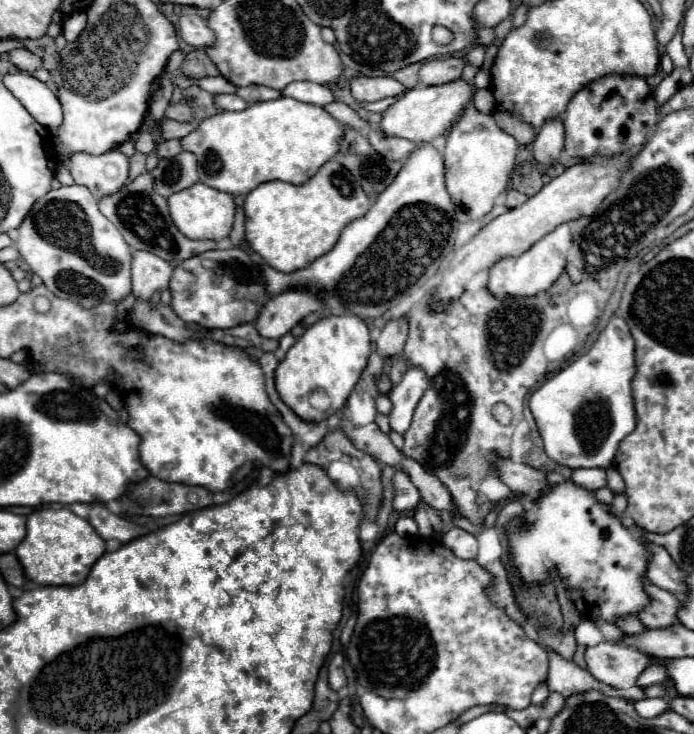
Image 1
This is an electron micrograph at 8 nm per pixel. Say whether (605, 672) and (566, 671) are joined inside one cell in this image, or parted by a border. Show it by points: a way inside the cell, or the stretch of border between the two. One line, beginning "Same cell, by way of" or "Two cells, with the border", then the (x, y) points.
Two cells, with the border (586, 668), (598, 682), (606, 686), (614, 687), (618, 690), (629, 690), (631, 687), (636, 686)

